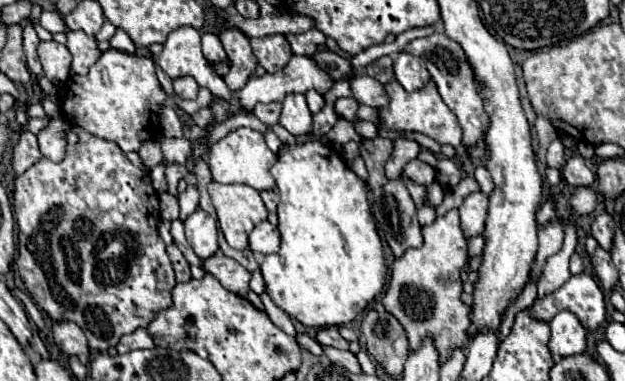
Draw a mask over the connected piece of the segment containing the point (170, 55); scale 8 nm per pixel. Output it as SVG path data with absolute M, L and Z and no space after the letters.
M179 27L167 37L163 53L159 55L159 67L171 79L189 75L213 95L231 99L231 91L225 87L225 81L209 69L209 63L201 53L201 35L193 27Z

